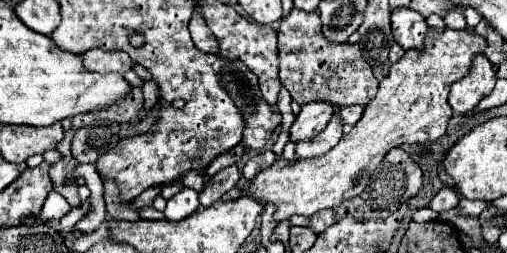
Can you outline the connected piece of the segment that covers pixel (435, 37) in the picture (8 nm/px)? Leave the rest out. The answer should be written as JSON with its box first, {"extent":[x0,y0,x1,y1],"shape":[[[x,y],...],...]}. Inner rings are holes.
{"extent":[221,28,487,222],"shape":[[[429,28],[423,50],[407,50],[405,56],[389,68],[389,74],[379,82],[375,100],[365,106],[357,126],[353,126],[329,154],[307,160],[279,158],[273,166],[261,170],[249,188],[235,186],[225,192],[221,200],[251,196],[263,204],[273,204],[273,218],[281,222],[293,214],[311,216],[323,208],[335,208],[343,200],[359,196],[365,190],[369,176],[391,148],[435,142],[445,134],[449,118],[453,116],[453,108],[447,102],[449,88],[469,74],[473,56],[483,54],[485,48],[487,40],[473,30],[445,28],[443,32],[437,32],[435,28]]]}

